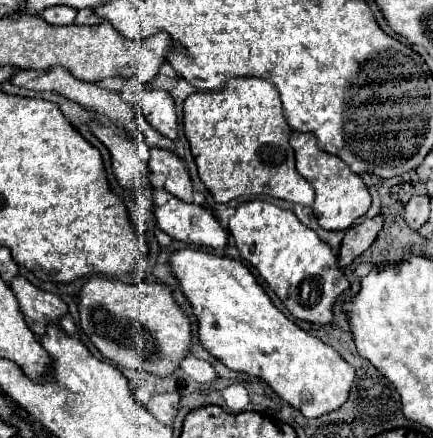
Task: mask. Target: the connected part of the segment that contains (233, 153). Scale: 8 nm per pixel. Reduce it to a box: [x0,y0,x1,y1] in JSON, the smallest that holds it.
[184,78,314,206]

